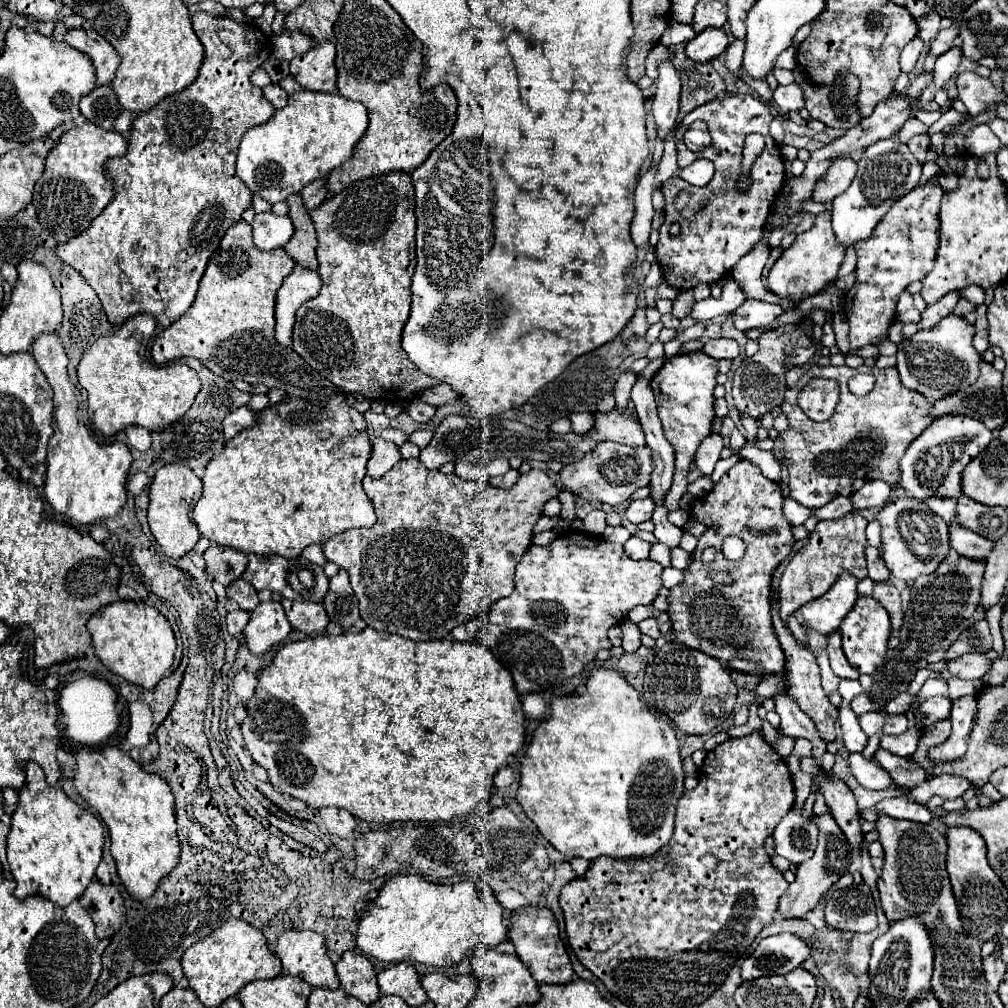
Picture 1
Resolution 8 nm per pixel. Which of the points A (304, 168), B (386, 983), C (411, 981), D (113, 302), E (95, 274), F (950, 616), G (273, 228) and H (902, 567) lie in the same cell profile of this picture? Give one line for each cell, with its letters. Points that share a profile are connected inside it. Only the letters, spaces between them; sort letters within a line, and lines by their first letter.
A
B C
D E
F
G
H

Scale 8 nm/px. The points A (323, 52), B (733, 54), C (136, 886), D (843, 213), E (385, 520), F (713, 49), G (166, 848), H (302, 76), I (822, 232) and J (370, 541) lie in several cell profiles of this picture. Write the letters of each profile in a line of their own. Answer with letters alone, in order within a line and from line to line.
A H
B
C G
D
E J
F
I

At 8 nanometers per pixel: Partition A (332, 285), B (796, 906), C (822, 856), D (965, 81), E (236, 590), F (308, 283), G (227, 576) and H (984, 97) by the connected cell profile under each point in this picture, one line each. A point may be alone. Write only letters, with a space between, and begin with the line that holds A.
A
B C
D H
E
F
G

